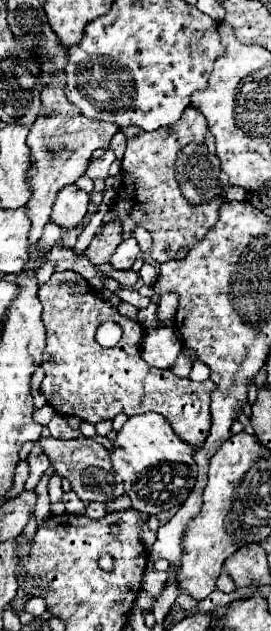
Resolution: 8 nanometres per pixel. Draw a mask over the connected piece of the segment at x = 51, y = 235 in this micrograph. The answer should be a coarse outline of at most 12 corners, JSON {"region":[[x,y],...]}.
{"region":[[54,224],[44,228],[38,246],[60,246],[66,230],[54,228]]}

